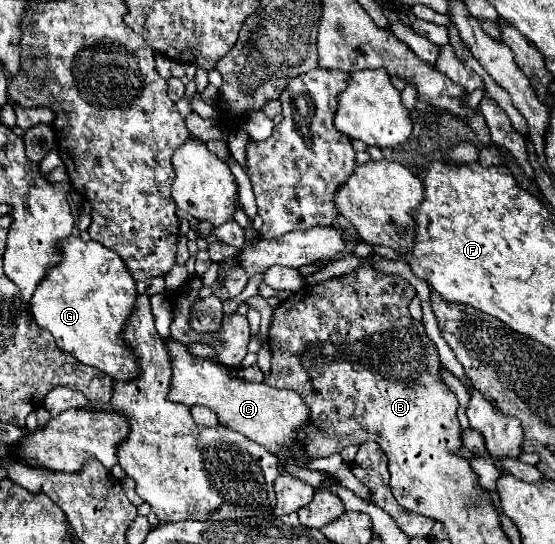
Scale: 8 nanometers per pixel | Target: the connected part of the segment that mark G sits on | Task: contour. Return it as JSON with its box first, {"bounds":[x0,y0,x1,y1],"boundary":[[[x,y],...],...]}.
{"bounds":[30,236,138,382],"boundary":[[[68,236],[68,240],[60,240],[60,252],[64,252],[64,260],[56,264],[56,268],[48,270],[48,276],[44,276],[44,280],[38,284],[36,292],[32,294],[30,312],[36,324],[48,330],[54,336],[58,348],[72,354],[78,362],[86,366],[94,366],[106,372],[114,380],[124,380],[124,382],[132,380],[136,376],[136,358],[124,346],[120,332],[138,294],[136,282],[128,274],[120,256],[116,256],[116,252],[104,248],[102,244],[96,244],[96,240],[84,242],[80,236]]]}

